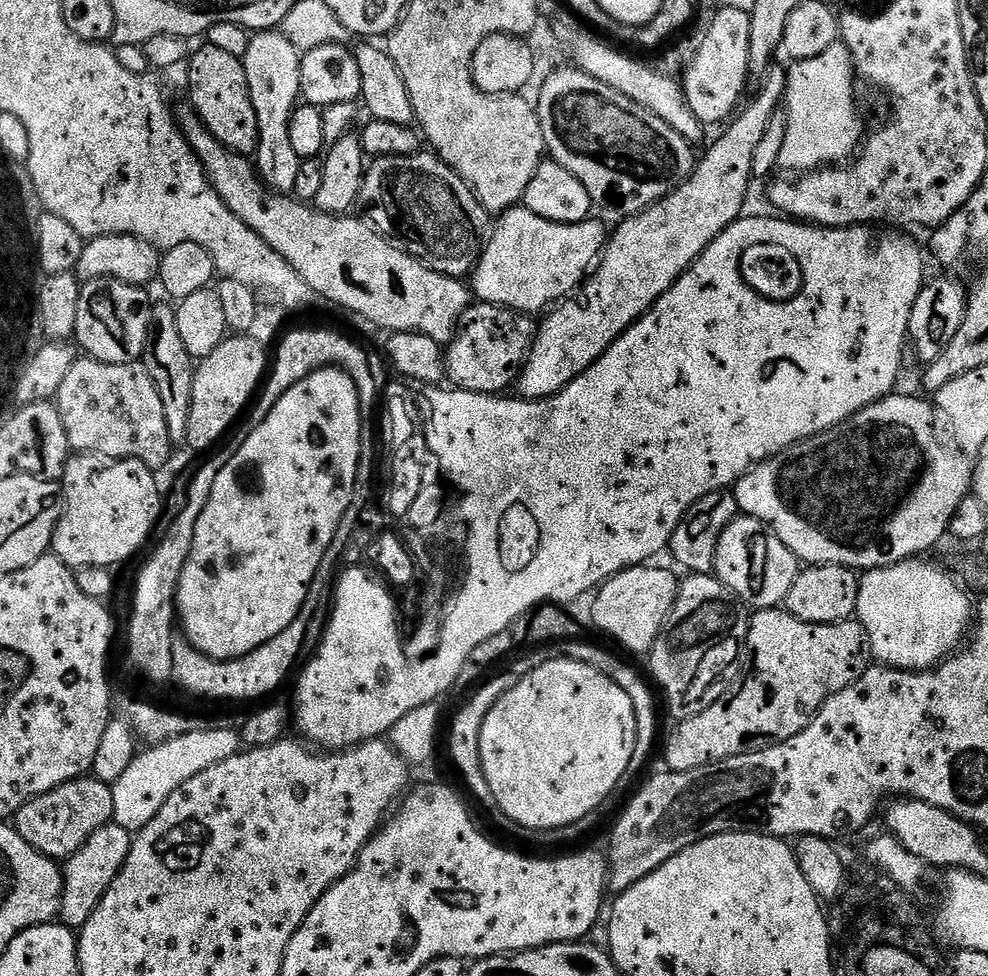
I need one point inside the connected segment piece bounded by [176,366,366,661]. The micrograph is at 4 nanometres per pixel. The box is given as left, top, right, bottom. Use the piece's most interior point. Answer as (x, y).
(278, 501)

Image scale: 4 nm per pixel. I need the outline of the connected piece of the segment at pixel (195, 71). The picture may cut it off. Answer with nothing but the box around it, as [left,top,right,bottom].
[186,43,258,150]

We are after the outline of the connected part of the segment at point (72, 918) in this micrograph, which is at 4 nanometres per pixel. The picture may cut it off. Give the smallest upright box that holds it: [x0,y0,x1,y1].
[59,822,133,930]

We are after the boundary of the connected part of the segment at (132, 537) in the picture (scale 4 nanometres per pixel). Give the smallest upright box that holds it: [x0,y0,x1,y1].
[51,455,160,570]

